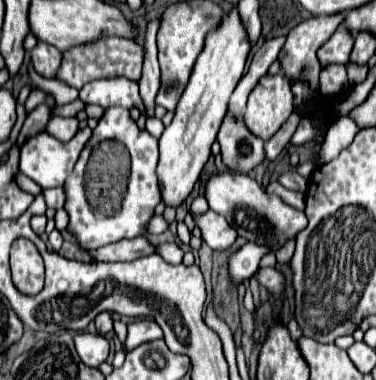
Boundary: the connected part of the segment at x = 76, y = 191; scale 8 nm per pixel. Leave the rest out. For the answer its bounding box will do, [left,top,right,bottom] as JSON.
[65,106,161,250]

